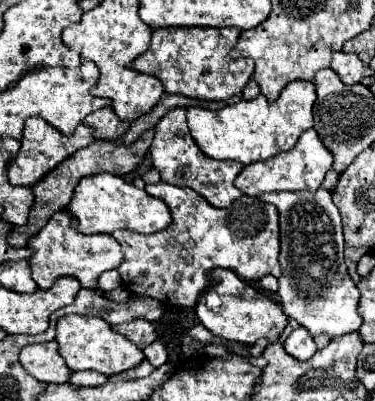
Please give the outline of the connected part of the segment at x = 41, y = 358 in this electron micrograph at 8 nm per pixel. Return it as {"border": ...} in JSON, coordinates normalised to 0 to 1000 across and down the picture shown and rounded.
{"border":[[[155,853],[85,858],[53,878],[53,908],[107,953],[123,958],[176,958],[192,923],[171,908],[171,893],[155,878]]]}

